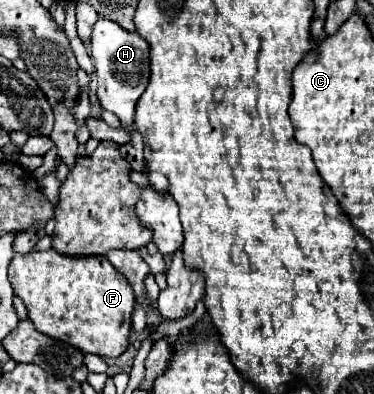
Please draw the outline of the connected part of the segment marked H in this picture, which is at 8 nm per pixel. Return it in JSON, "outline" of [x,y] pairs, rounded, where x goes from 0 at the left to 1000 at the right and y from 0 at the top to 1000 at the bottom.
{"outline":[[[265,43],[243,79],[243,145],[259,190],[259,246],[275,277],[324,302],[329,327],[350,338],[361,302],[361,266],[398,216],[398,109],[372,84],[334,79],[324,63],[286,43]]]}

